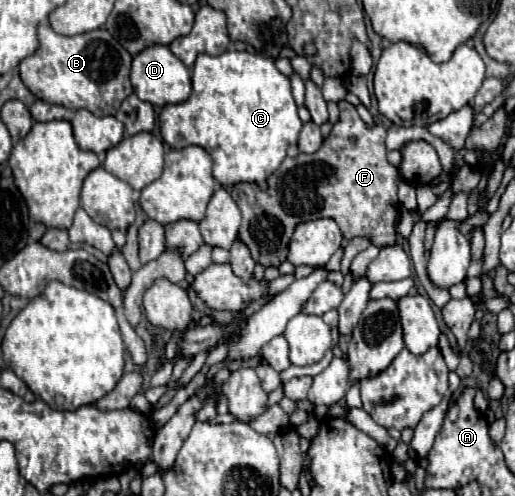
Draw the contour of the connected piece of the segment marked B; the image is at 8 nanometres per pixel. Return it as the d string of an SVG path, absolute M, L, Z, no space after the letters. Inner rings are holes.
M43 21L37 37L39 49L19 63L21 79L35 97L69 109L89 109L93 115L103 117L115 115L121 101L133 93L129 81L133 57L109 31L95 29L67 37L55 33L49 21Z

